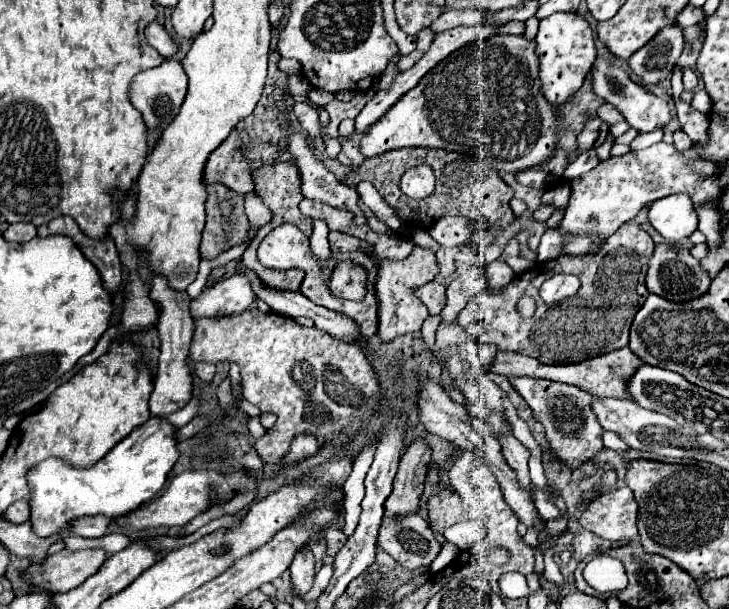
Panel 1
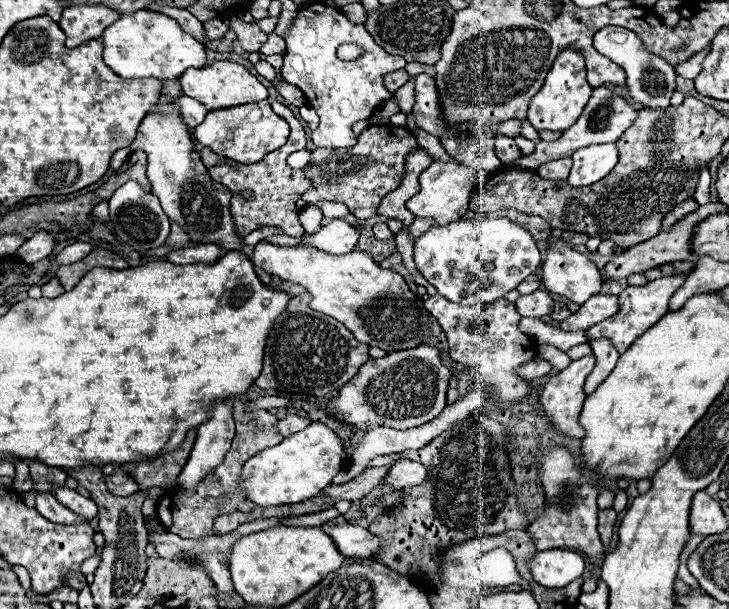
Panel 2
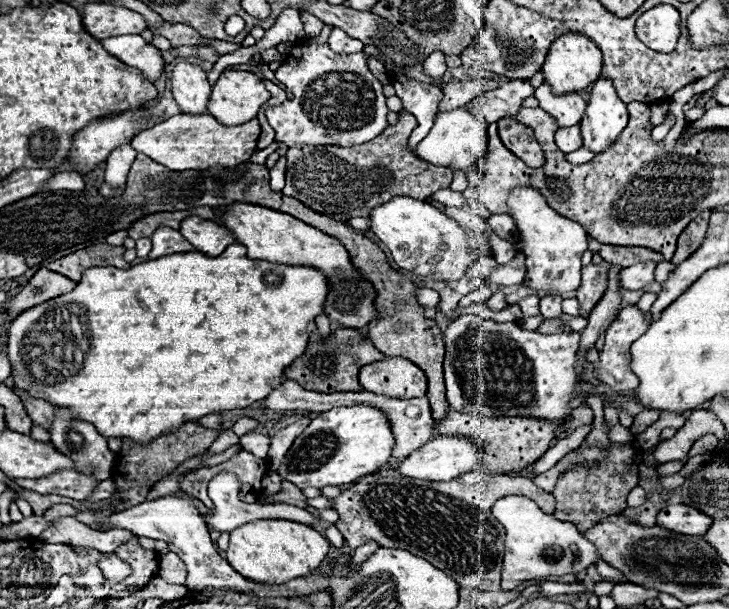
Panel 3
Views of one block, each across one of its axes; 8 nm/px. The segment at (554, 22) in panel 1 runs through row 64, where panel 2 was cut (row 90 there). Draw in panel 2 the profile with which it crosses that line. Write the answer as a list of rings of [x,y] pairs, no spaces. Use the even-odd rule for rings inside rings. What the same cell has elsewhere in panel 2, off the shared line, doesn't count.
[[[566,48],[558,54],[554,60],[554,66],[550,68],[544,86],[540,92],[532,98],[530,108],[528,108],[528,120],[536,130],[552,130],[552,132],[564,132],[578,120],[582,114],[588,98],[590,98],[592,88],[586,82],[586,64],[584,56],[572,48]]]

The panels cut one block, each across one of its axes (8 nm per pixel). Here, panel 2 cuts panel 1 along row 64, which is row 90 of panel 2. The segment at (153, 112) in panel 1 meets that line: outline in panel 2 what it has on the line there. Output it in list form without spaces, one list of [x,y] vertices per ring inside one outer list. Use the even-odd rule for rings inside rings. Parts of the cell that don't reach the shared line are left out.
[[[162,80],[162,92],[152,110],[142,118],[138,126],[138,136],[132,142],[132,150],[142,150],[148,156],[148,178],[152,182],[152,192],[160,198],[160,204],[170,220],[178,222],[190,240],[220,244],[224,250],[242,250],[246,256],[252,256],[252,246],[242,246],[240,236],[234,234],[234,222],[230,216],[230,198],[232,192],[214,182],[208,176],[206,166],[200,160],[200,154],[194,152],[192,136],[188,126],[178,116],[176,100],[182,96],[180,80]]]

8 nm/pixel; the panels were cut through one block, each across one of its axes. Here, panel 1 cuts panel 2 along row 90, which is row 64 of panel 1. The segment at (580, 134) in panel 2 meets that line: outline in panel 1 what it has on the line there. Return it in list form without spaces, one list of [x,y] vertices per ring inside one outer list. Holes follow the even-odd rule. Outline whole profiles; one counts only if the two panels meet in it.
[[[600,56],[596,58],[596,62],[592,66],[592,80],[594,80],[594,94],[602,96],[604,102],[612,104],[632,128],[636,128],[640,132],[650,132],[650,130],[666,126],[670,122],[670,110],[668,110],[668,104],[664,98],[654,96],[652,92],[646,92],[646,88],[632,82],[628,78],[628,74],[624,74],[622,68],[610,64],[608,60],[604,60]]]

